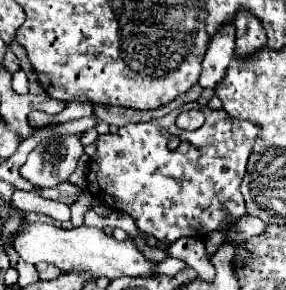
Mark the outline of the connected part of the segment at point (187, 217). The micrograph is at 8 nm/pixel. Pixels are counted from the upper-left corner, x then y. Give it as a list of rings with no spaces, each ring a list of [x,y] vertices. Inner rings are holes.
[[[188,103],[188,109],[200,109],[206,115],[206,121],[196,131],[184,131],[176,127],[176,117],[180,111],[172,111],[162,119],[152,119],[148,123],[126,125],[120,129],[118,135],[98,135],[96,139],[96,153],[90,157],[90,173],[88,173],[88,191],[100,201],[100,191],[104,191],[102,201],[110,209],[118,209],[128,213],[140,231],[154,235],[160,243],[174,243],[180,237],[202,237],[210,231],[216,231],[228,223],[228,219],[240,219],[244,209],[244,199],[240,195],[240,183],[246,173],[248,157],[252,153],[254,141],[258,137],[260,127],[250,121],[240,121],[228,117],[224,109],[212,111],[210,107]],[[170,137],[180,139],[180,147],[170,151],[168,141]]]

